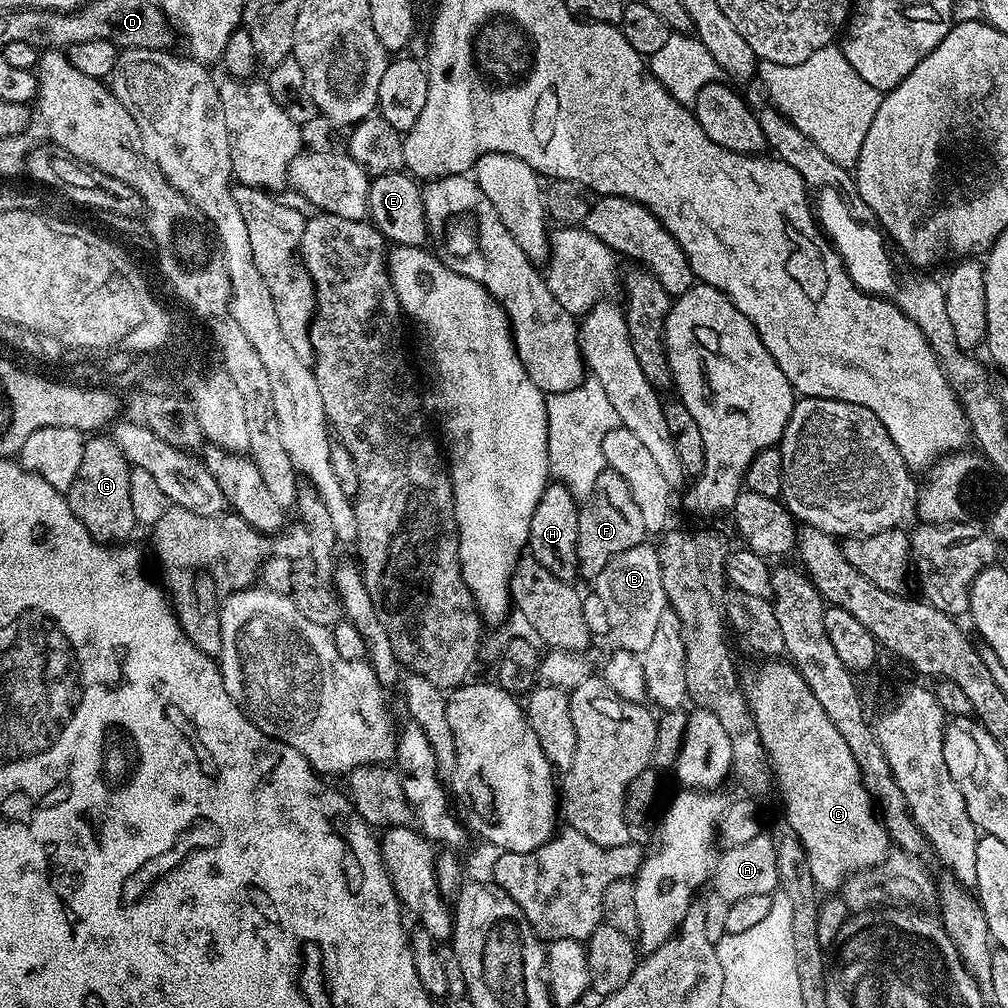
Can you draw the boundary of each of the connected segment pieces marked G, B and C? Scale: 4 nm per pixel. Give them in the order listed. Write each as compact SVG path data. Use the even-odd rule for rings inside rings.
M96 434L91 438L85 439L84 449L82 450L82 466L78 466L78 478L70 485L66 493L66 499L74 518L82 522L88 531L99 544L109 546L117 542L124 542L129 539L132 531L138 528L134 518L134 510L130 510L130 474L132 468L128 459L122 454L122 450L116 445L116 441L108 434Z
M651 543L630 546L630 550L622 550L594 577L594 591L606 606L610 617L610 636L616 639L616 648L625 648L641 654L653 640L657 629L658 618L664 608L668 607L666 590L662 586L662 566L658 562L658 554Z
M764 662L760 669L752 676L752 681L744 684L744 697L748 700L750 710L754 714L754 722L758 722L758 734L762 734L762 742L764 749L768 751L768 759L772 765L774 773L774 784L780 788L780 796L784 799L783 819L788 821L789 826L794 830L794 834L798 834L798 838L802 842L802 846L806 850L806 858L810 862L810 874L814 874L814 882L817 889L824 894L832 894L837 890L843 889L849 876L853 874L863 873L864 868L875 869L877 866L883 865L890 851L890 841L888 839L888 831L884 829L884 825L878 815L877 809L872 802L872 795L866 790L866 786L862 782L862 774L858 770L858 762L854 760L854 754L850 752L850 746L846 744L842 734L838 734L837 727L834 722L830 722L830 718L826 718L826 710L822 710L822 706L818 702L818 698L814 698L814 694L810 690L810 686L806 684L802 678L800 671L797 671L791 663L776 664L780 662Z

